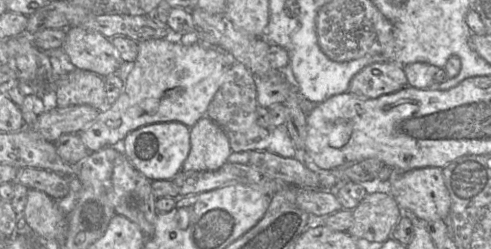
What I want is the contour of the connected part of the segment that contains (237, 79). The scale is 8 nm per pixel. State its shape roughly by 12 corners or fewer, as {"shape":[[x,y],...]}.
{"shape":[[234,62],[206,116],[232,152],[263,151],[257,79]]}

